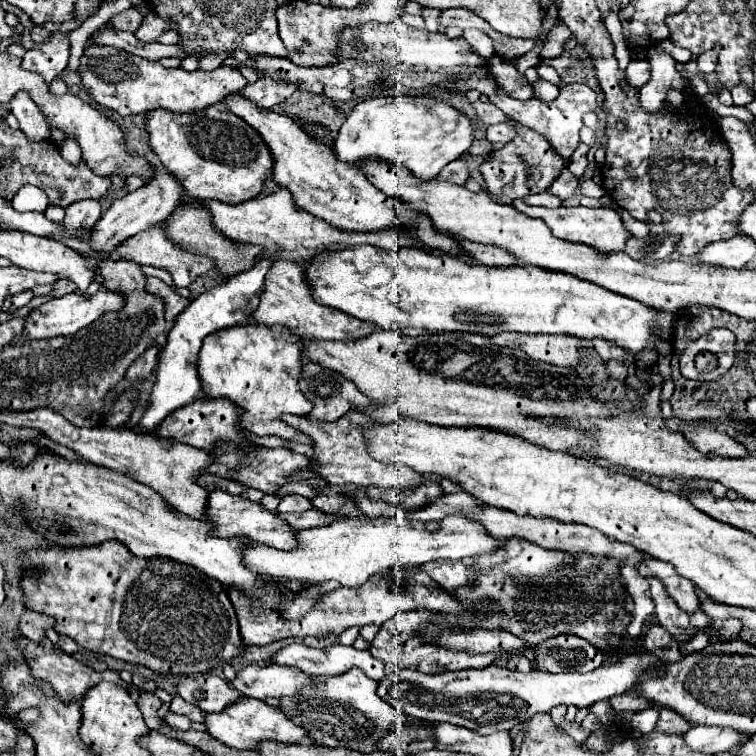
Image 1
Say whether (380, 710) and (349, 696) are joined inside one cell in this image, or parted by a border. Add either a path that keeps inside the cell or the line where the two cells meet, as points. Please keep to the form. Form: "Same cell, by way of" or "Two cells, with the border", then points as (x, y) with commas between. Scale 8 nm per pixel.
Same cell, by way of (363, 703)

